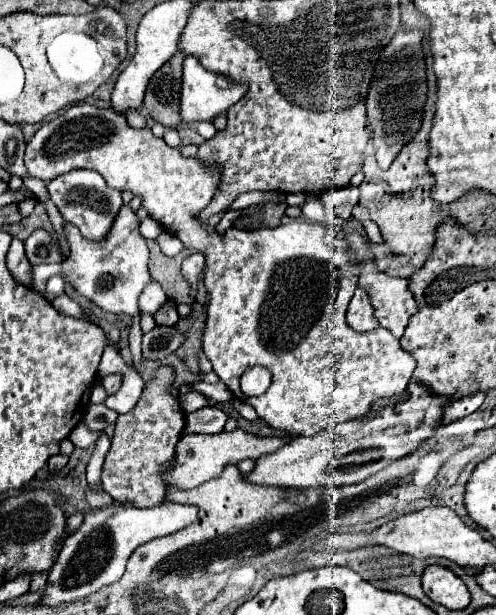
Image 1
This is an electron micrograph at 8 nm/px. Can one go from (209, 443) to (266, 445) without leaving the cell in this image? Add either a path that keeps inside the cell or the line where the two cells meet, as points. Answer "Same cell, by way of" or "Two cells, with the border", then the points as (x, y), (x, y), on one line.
Same cell, by way of (237, 439)

